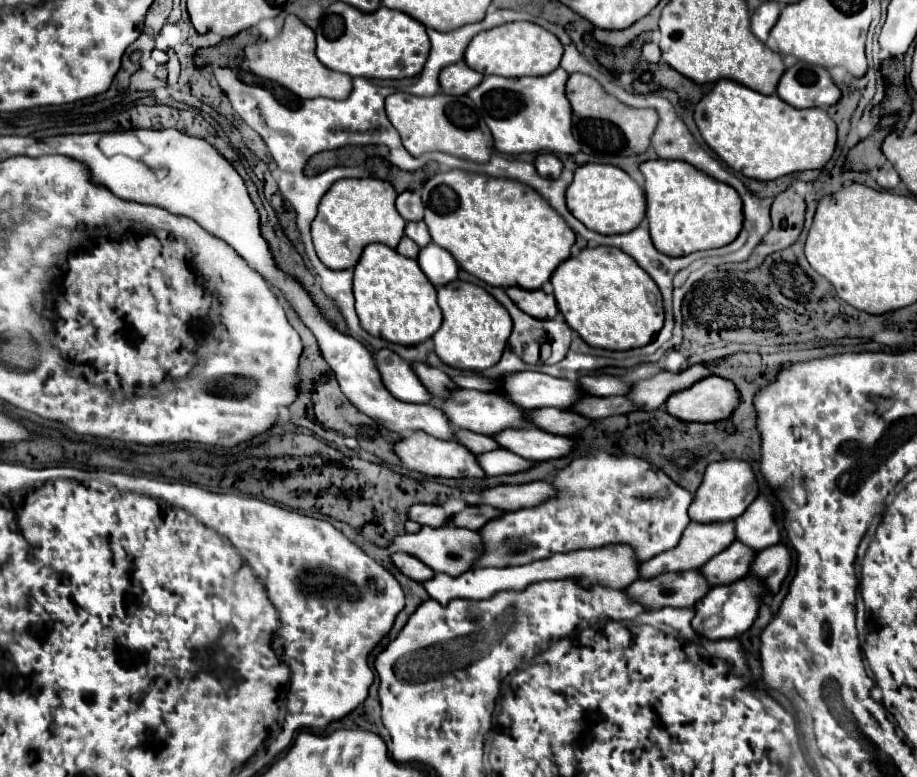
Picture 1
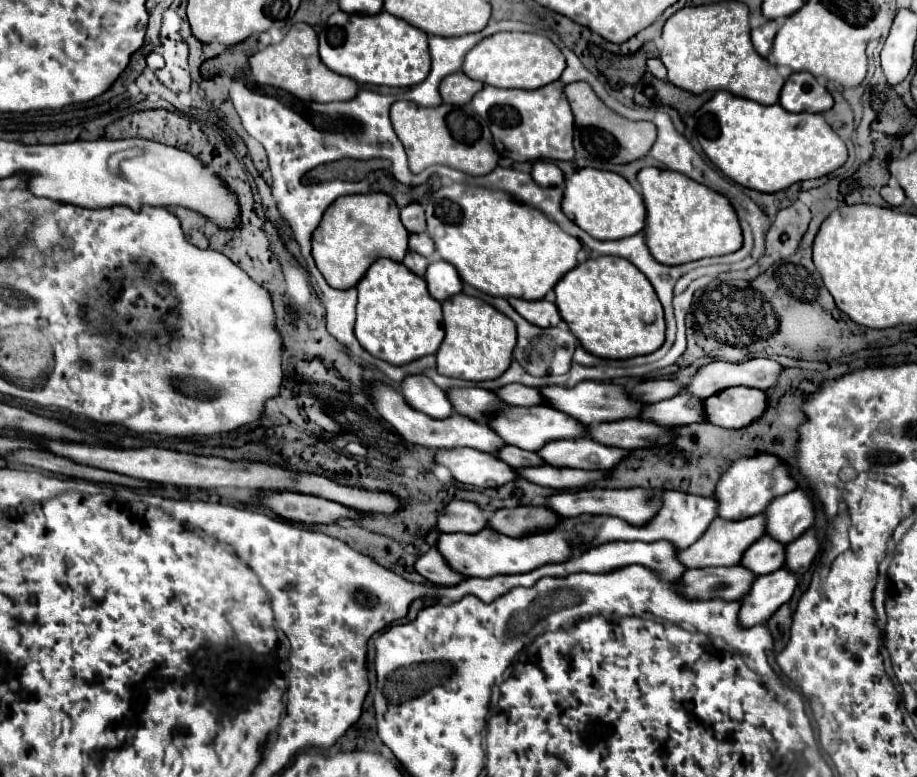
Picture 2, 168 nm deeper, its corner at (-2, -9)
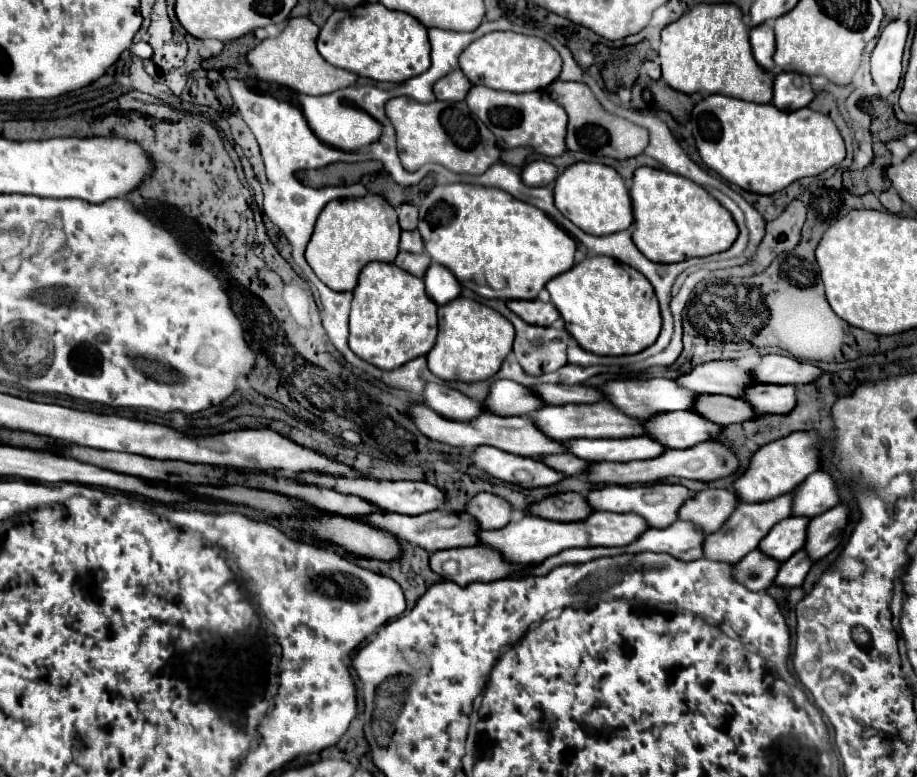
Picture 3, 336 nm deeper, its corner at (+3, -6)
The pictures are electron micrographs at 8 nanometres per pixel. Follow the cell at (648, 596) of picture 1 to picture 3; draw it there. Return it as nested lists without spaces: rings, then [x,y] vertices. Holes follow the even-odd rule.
[[[754,550],[736,564],[736,570],[738,570],[736,576],[740,576],[746,588],[760,592],[760,590],[766,590],[774,582],[778,568],[780,568],[780,562],[776,558],[764,554],[762,550]]]

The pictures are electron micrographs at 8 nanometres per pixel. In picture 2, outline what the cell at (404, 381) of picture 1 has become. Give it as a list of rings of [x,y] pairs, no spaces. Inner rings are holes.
[[[407,375],[399,385],[399,393],[411,407],[433,419],[445,419],[455,413],[445,391],[425,375]]]

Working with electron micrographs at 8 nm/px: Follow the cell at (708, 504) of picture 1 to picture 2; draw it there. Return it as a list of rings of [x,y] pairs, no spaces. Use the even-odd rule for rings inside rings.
[[[757,455],[757,459],[739,459],[721,475],[715,487],[713,497],[717,499],[717,517],[727,521],[739,521],[759,515],[771,499],[785,495],[793,489],[795,481],[789,477],[787,467],[779,459],[773,459],[773,455]]]

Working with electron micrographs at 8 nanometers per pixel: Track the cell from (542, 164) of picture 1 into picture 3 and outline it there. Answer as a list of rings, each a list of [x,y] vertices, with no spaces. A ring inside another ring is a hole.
[[[534,160],[522,168],[522,182],[526,186],[548,186],[556,180],[556,166],[546,160]]]

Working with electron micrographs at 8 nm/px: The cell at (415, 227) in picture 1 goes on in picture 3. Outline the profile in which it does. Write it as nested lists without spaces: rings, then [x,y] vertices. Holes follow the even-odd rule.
[[[418,230],[402,232],[400,250],[406,250],[406,252],[424,252],[424,242],[422,242],[420,232],[418,232]]]

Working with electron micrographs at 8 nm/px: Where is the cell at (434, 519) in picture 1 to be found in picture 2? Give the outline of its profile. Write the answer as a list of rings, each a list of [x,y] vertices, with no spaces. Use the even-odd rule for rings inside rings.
[[[453,499],[439,515],[437,529],[443,533],[473,533],[485,529],[487,519],[481,515],[481,509],[475,503]]]

